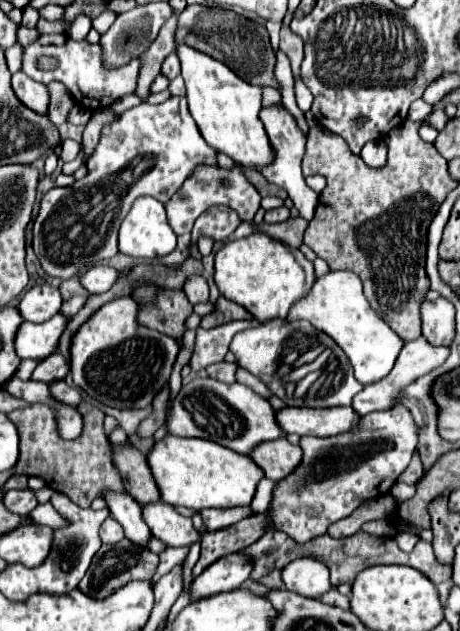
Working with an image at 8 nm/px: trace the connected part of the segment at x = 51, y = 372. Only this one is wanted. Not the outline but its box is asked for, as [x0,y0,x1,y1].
[32,352,68,382]

